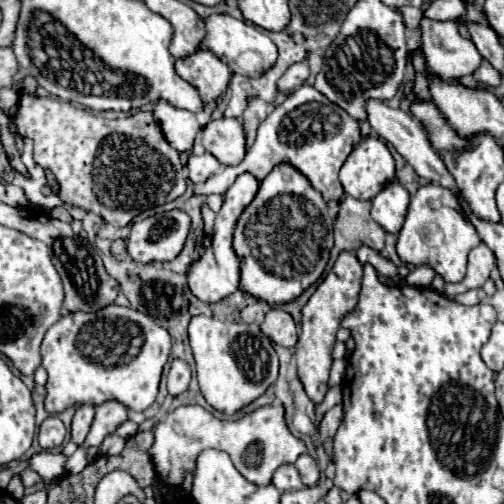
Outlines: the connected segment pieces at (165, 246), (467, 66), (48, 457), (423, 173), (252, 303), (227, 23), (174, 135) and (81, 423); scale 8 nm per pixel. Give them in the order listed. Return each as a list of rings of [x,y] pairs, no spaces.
[[[168,211],[132,225],[126,239],[126,251],[136,263],[172,261],[184,247],[190,229],[190,217],[180,211]]]
[[[424,17],[420,21],[420,27],[422,27],[422,55],[424,55],[426,71],[432,77],[440,77],[444,81],[460,79],[464,75],[472,75],[474,69],[480,65],[482,57],[476,45],[458,33],[454,21],[432,21]]]
[[[40,451],[40,453],[36,453],[36,455],[32,455],[32,457],[28,459],[28,469],[36,471],[46,485],[52,485],[52,483],[56,483],[56,481],[62,477],[66,459],[68,459],[68,457],[64,457],[64,455],[58,453],[58,451],[54,451],[54,453],[50,453],[50,451]]]
[[[368,99],[368,101],[366,101],[366,115],[368,115],[368,123],[372,125],[372,129],[374,129],[382,139],[390,141],[390,143],[396,147],[396,151],[414,167],[414,171],[416,171],[420,177],[424,177],[424,179],[428,179],[428,181],[436,181],[436,183],[440,183],[440,185],[444,185],[444,187],[448,187],[448,189],[454,189],[454,191],[458,193],[458,197],[460,197],[460,191],[456,189],[456,185],[454,185],[454,181],[452,181],[452,175],[448,173],[448,169],[446,169],[446,165],[442,163],[440,155],[438,155],[438,153],[434,151],[434,147],[430,145],[428,135],[424,133],[424,129],[418,125],[418,121],[416,121],[412,115],[408,115],[408,113],[404,113],[404,111],[400,111],[400,109],[390,109],[384,101],[378,101],[378,99]]]
[[[248,297],[246,307],[240,311],[240,317],[244,323],[260,323],[260,321],[264,321],[264,315],[268,309],[270,309],[268,303],[258,301],[254,297]]]
[[[210,15],[206,19],[206,37],[200,47],[216,53],[234,73],[254,77],[254,79],[264,75],[278,59],[278,49],[268,35],[260,33],[256,25],[238,21],[230,15]]]
[[[158,101],[154,105],[154,117],[162,127],[162,133],[166,141],[176,151],[190,151],[194,145],[196,135],[200,133],[200,125],[196,121],[196,115],[186,109],[176,109],[168,105],[166,101]]]
[[[80,405],[80,407],[76,407],[74,419],[72,419],[72,441],[78,447],[82,447],[88,431],[90,431],[92,419],[94,419],[94,407],[92,405]]]

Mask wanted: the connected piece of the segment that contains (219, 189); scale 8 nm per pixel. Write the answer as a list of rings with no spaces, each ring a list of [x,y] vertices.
[[[302,85],[294,93],[290,93],[284,103],[276,105],[274,111],[260,123],[256,141],[250,147],[248,157],[244,157],[240,165],[222,167],[194,193],[224,195],[238,175],[250,173],[258,181],[262,181],[276,165],[288,163],[294,169],[298,169],[310,181],[310,185],[318,193],[322,193],[326,201],[338,201],[344,195],[344,187],[338,181],[338,171],[348,159],[348,155],[352,153],[352,149],[360,143],[360,139],[362,135],[360,135],[360,127],[356,119],[352,119],[342,109],[334,109],[334,103],[330,103],[312,85]]]

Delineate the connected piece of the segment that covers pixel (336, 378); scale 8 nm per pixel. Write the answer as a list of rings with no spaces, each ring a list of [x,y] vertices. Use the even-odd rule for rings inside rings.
[[[345,358],[335,359],[332,363],[330,377],[328,381],[328,386],[339,385],[344,380],[344,375],[346,373],[347,360]]]

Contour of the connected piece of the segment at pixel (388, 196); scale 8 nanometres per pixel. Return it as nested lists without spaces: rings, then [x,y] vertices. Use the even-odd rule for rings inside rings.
[[[392,181],[372,199],[370,215],[386,233],[398,233],[404,225],[408,203],[408,191],[398,181]]]

